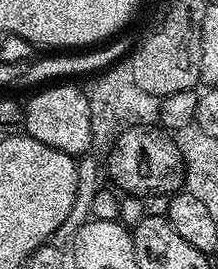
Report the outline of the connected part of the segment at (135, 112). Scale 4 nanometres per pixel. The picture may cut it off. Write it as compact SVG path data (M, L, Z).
M118 62L92 75L85 84L89 110L91 111L91 142L96 149L110 149L115 139L125 129L137 124L154 125L159 118L159 100L145 94L133 79L130 63Z

